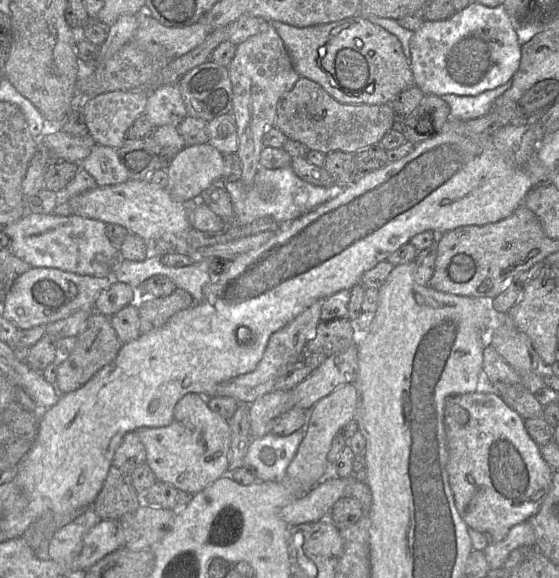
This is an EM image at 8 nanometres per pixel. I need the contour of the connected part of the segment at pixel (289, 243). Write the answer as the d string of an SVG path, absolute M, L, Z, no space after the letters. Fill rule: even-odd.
M450 118L444 123L440 132L431 138L415 145L412 152L400 160L387 163L382 168L373 170L360 177L351 185L339 188L339 193L329 201L319 205L304 215L283 224L279 229L273 230L272 235L265 243L257 248L251 249L227 262L227 268L219 276L212 276L212 280L203 288L203 298L195 302L191 307L173 315L168 322L160 328L154 329L128 343L122 344L115 360L102 368L87 383L72 392L60 396L58 402L40 412L40 422L35 441L30 450L16 465L16 483L26 495L29 502L29 510L33 518L32 523L22 535L32 549L41 544L49 544L54 533L70 523L86 508L91 508L95 498L100 492L108 471L112 466L112 460L117 446L127 432L136 431L141 427L158 428L169 425L173 420L176 403L188 393L196 393L205 398L214 396L215 387L221 382L253 371L263 357L270 336L293 321L304 310L316 301L325 298L340 290L350 290L360 283L362 275L372 269L376 264L387 258L402 245L410 242L411 238L419 233L430 230L437 234L443 234L462 226L482 226L498 222L509 217L516 208L524 205L524 201L530 191L534 188L534 182L522 167L509 164L507 160L495 148L493 139L472 139L464 128L465 121ZM239 327L246 327L251 331L250 344L240 344L236 338Z

